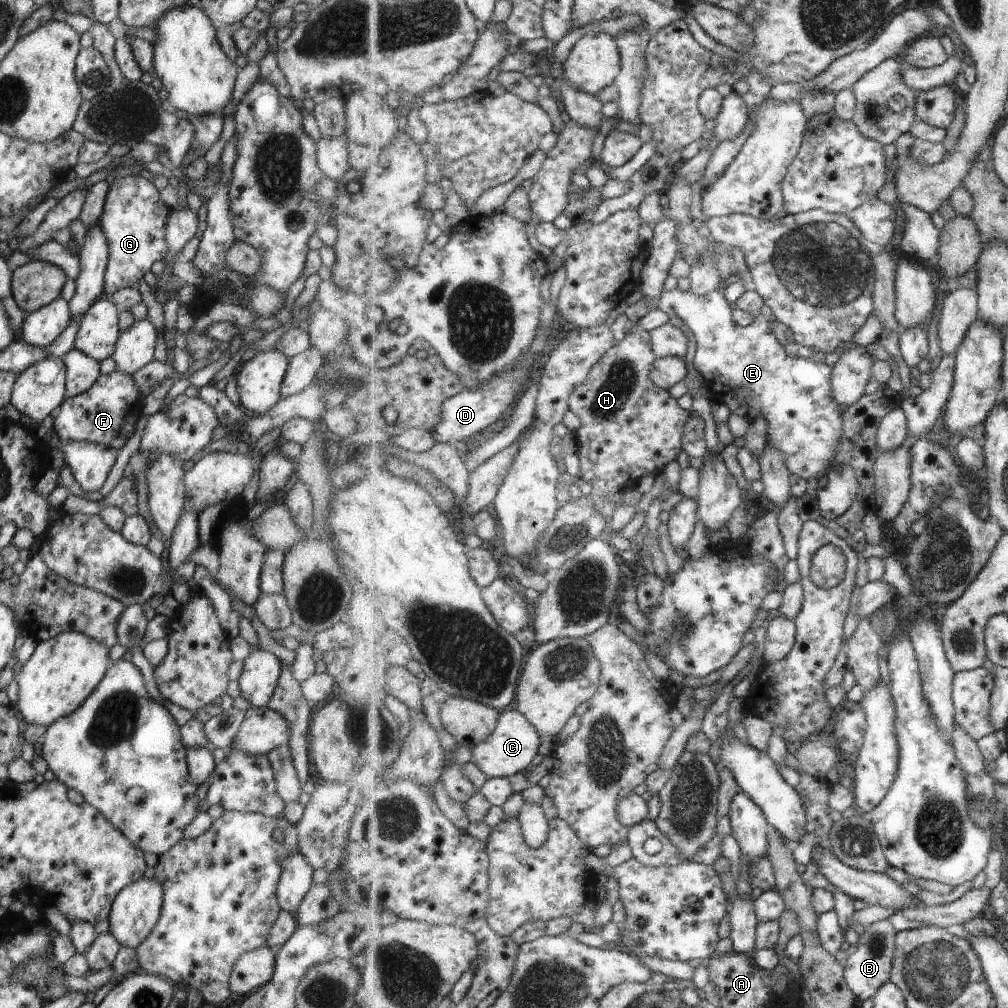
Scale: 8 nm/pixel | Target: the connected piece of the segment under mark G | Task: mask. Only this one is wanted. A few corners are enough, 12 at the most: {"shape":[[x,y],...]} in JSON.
{"shape":[[151,181],[110,182],[101,294],[137,286],[165,257],[170,213]]}

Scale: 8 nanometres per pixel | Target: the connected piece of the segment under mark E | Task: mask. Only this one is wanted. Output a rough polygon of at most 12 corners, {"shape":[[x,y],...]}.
{"shape":[[722,289],[665,291],[711,398],[752,422],[791,474],[844,439],[833,369],[789,357],[764,311],[743,328]]}

